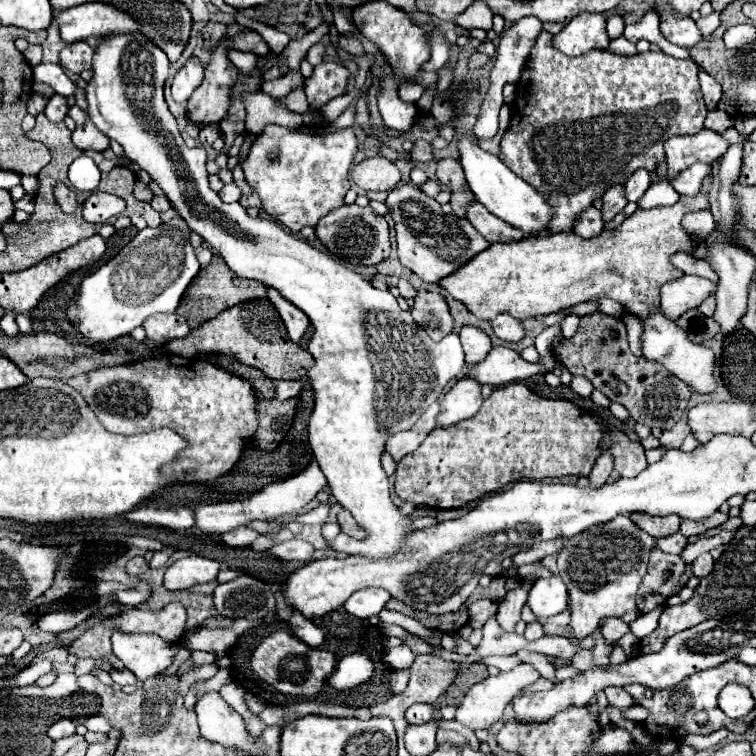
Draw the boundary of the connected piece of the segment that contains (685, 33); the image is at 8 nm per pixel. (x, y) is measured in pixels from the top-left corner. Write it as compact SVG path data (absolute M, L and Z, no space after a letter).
M656 9L656 13L660 17L660 31L670 43L688 49L702 39L700 29L690 17L680 17L674 9Z

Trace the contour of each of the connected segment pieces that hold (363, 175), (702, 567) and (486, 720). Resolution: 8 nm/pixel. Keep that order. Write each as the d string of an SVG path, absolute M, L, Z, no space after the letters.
M370 157L352 169L352 179L366 191L392 191L400 183L400 171L384 157Z
M702 553L702 555L694 561L694 565L692 565L692 575L698 577L698 579L702 579L702 577L706 577L706 575L712 571L712 567L714 567L712 555L710 555L710 553Z
M520 663L516 669L508 671L508 673L500 673L496 677L486 677L482 679L480 683L472 685L466 693L466 697L462 699L460 707L456 709L456 721L468 725L470 729L488 729L492 727L494 723L498 723L502 719L502 713L504 713L504 707L522 691L526 689L528 685L532 685L536 679L538 679L538 671L532 667L532 665L526 665L526 663Z

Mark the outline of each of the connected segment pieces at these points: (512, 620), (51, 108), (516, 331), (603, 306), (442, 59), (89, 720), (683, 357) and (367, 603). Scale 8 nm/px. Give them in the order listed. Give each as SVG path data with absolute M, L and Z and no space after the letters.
M534 577L520 579L520 587L508 591L508 595L500 601L500 609L498 609L496 619L504 631L515 631L516 621L520 621L520 609L526 603L526 597L528 597L532 583L534 583Z
M54 95L54 97L48 101L44 113L46 113L46 117L48 117L50 121L62 121L62 119L66 117L66 113L68 113L66 97L62 97L62 95Z
M498 315L494 321L492 321L492 327L496 331L496 335L502 339L502 341L508 341L508 343L516 343L520 339L524 339L526 331L522 327L522 323L518 319L514 319L512 315Z
M598 299L600 301L600 311L602 313L606 313L606 315L612 315L612 317L622 317L624 315L624 307L618 303L618 301L614 301L614 299Z
M432 37L430 49L432 49L432 57L422 65L422 71L438 71L450 61L450 51L448 45L442 41L442 37Z
M90 715L90 717L80 717L76 719L78 723L82 723L88 731L94 731L94 733L108 733L112 727L108 725L108 721L104 721L104 717L100 715Z
M654 309L647 319L642 321L643 333L642 355L660 365L664 365L670 373L674 373L680 381L684 381L692 391L710 395L716 391L716 377L714 377L714 353L710 347L696 345L688 339L688 333L676 325L676 321L668 319L662 309Z
M358 589L352 593L352 597L348 597L344 609L358 619L368 619L372 615L378 615L388 599L390 593L384 589Z

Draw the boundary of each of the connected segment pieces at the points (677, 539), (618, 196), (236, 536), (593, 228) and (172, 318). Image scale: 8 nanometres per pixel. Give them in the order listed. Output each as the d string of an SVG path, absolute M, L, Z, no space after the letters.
M674 533L674 535L668 535L668 537L662 537L658 539L658 545L656 549L664 551L664 553L674 553L674 555L680 555L682 549L686 547L688 539L682 535L682 533Z
M612 185L612 189L608 189L608 193L604 193L602 201L604 201L604 205L602 205L604 221L610 221L628 203L626 197L624 197L624 187L622 185Z
M238 527L224 535L224 543L232 547L248 547L254 543L256 537L258 537L258 531L254 531L252 527Z
M588 207L580 217L576 217L576 225L572 227L572 233L578 237L596 237L604 229L604 221L600 217L600 211L596 207Z
M158 313L152 315L144 321L144 329L146 329L146 337L156 341L156 343L170 343L172 339L180 339L186 337L190 333L184 317L180 317L178 313Z

